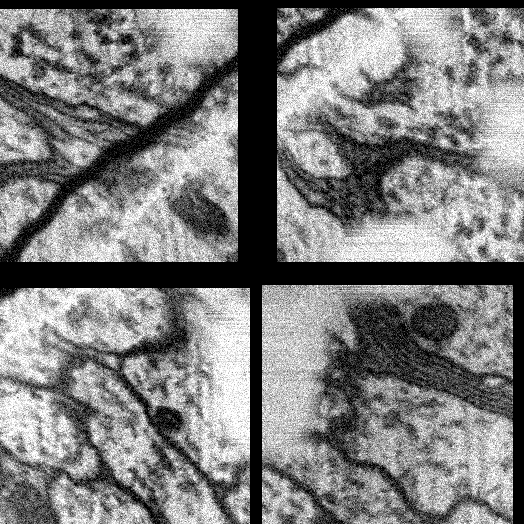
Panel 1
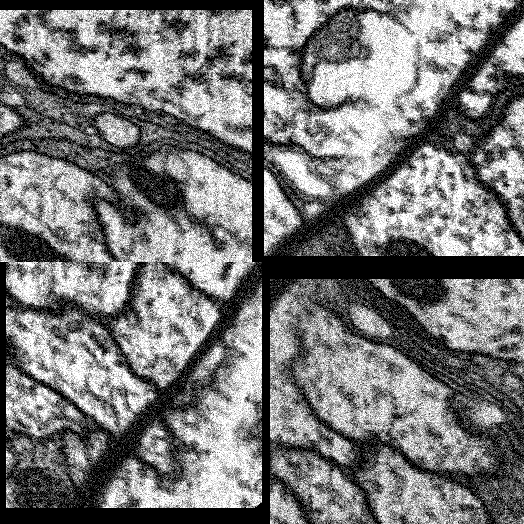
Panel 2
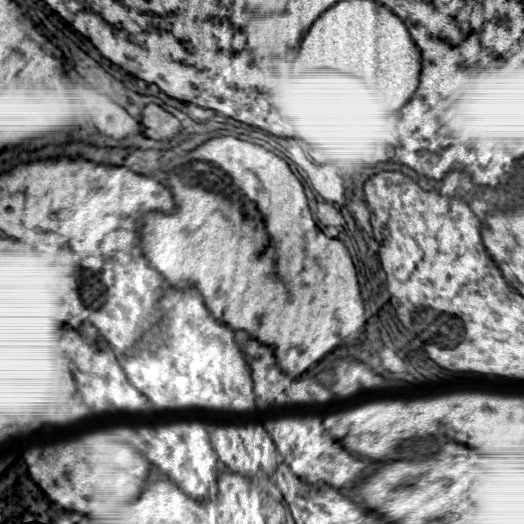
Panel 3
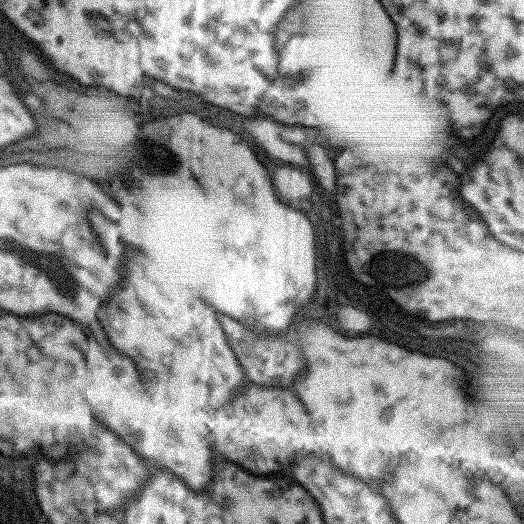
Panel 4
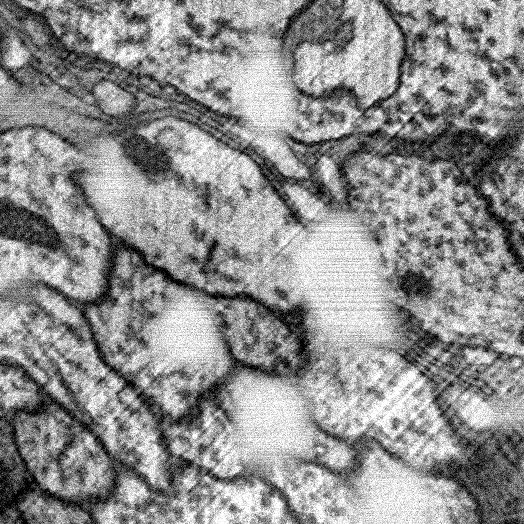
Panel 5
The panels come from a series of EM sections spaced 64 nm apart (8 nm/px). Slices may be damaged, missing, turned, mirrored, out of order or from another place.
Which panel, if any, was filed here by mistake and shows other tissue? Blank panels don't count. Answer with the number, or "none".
none

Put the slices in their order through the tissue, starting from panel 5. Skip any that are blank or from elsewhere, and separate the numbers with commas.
5, 2, 4, 3, 1

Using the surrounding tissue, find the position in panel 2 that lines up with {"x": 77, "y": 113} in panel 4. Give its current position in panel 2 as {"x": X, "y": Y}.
{"x": 77, "y": 118}

